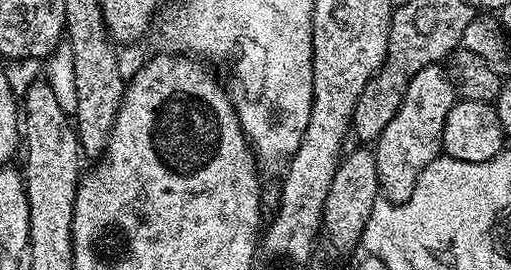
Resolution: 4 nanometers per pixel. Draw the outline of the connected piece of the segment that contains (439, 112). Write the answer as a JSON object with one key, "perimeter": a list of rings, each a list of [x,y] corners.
{"perimeter":[[[430,64],[413,74],[413,82],[409,82],[409,90],[405,90],[397,114],[393,114],[389,126],[385,126],[373,144],[379,182],[385,186],[386,195],[392,201],[402,202],[410,198],[425,166],[443,152],[445,118],[449,118],[449,110],[453,110],[456,99],[455,85],[446,67]]]}

